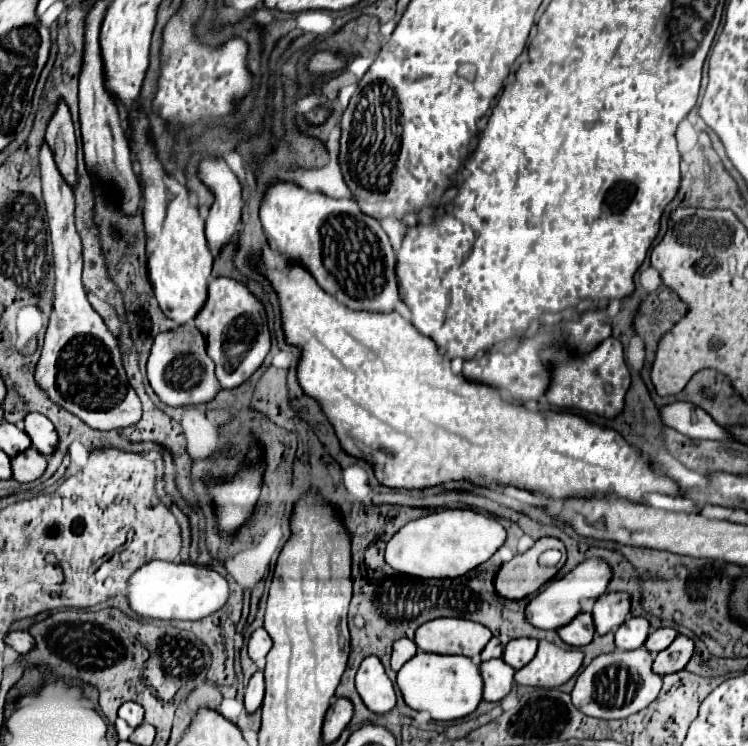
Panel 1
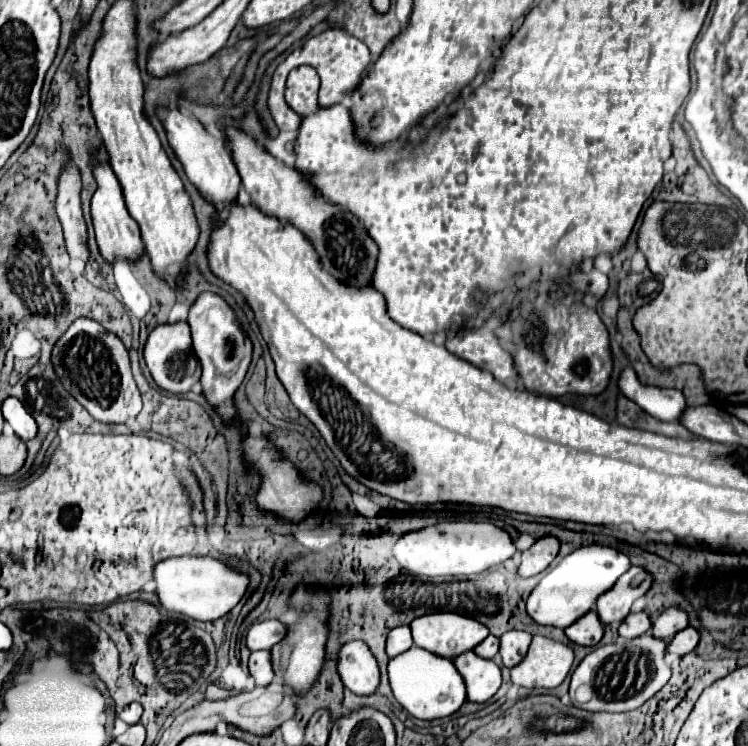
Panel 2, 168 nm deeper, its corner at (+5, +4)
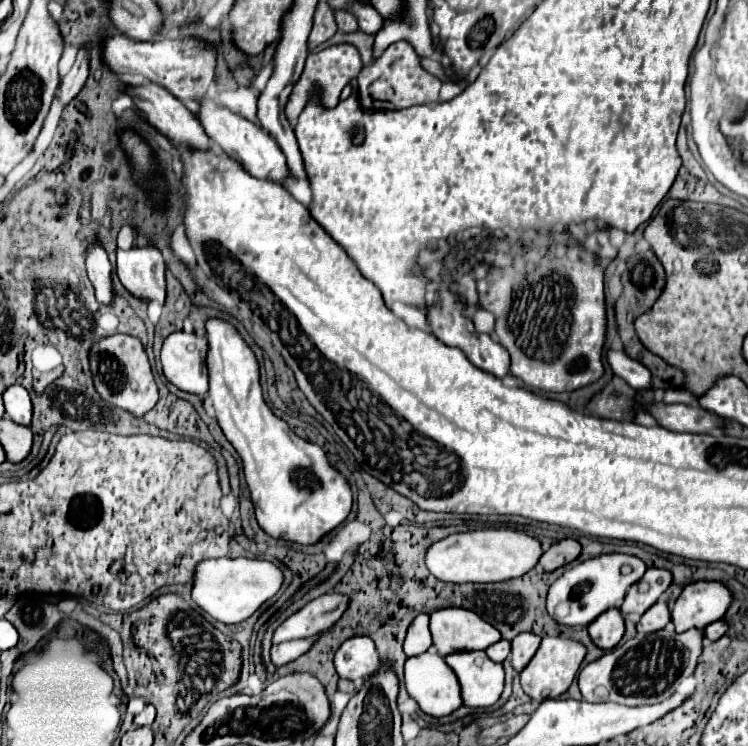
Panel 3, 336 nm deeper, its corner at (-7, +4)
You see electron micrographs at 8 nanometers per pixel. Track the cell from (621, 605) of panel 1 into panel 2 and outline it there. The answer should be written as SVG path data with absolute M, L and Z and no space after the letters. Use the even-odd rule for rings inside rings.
M632 566L620 580L604 594L598 596L596 610L602 620L602 624L612 624L612 622L622 622L634 600L644 596L652 584L652 578L646 570Z

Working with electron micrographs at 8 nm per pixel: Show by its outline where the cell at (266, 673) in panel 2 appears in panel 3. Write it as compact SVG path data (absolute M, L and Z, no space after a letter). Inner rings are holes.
M318 634L316 636L308 636L308 638L300 638L300 640L288 640L288 642L280 642L272 646L272 662L276 666L284 666L296 658L300 658L302 654L306 654L316 642L318 642Z

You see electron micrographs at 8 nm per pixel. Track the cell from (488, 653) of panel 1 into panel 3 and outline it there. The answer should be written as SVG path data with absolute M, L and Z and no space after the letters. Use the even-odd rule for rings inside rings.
M500 640L496 644L492 644L488 650L486 650L488 658L494 660L494 662L504 662L510 654L510 642L508 640Z

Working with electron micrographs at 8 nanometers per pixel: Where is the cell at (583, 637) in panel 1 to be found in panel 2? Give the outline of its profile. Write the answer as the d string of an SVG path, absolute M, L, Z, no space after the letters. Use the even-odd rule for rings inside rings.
M594 610L586 612L584 616L580 616L574 624L570 624L568 628L564 628L566 636L574 642L574 644L582 644L582 646L594 646L600 642L604 630L600 624L600 618Z

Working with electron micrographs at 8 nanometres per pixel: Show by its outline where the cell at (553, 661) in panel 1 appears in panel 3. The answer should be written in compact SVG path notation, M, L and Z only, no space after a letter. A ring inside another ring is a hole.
M548 636L542 638L542 644L540 644L538 652L530 660L530 664L520 672L524 692L536 702L544 702L548 698L558 698L572 684L572 680L574 680L584 656L586 656L586 648L584 648L584 644L580 644L576 640L548 638Z

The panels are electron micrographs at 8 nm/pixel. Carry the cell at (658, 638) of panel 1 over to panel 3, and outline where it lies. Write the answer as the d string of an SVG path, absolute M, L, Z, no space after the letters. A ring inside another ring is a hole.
M700 580L688 584L674 602L672 622L676 632L690 628L706 628L714 620L722 620L732 604L732 594L722 582Z

